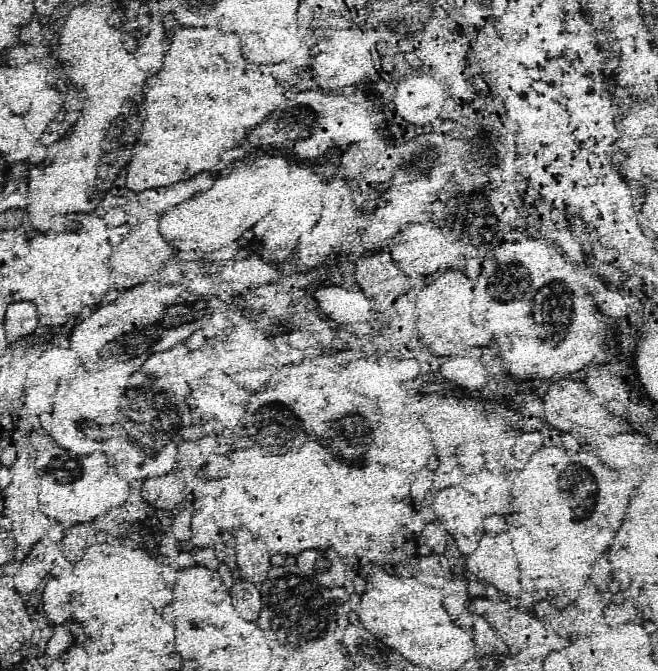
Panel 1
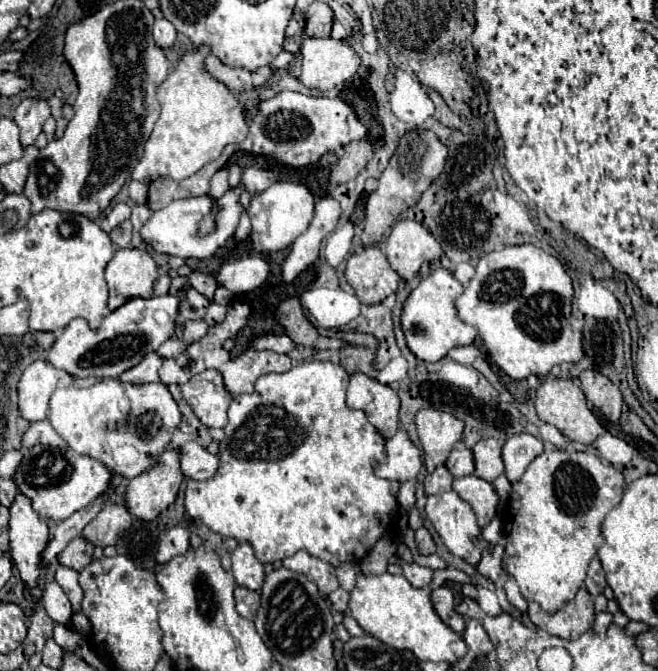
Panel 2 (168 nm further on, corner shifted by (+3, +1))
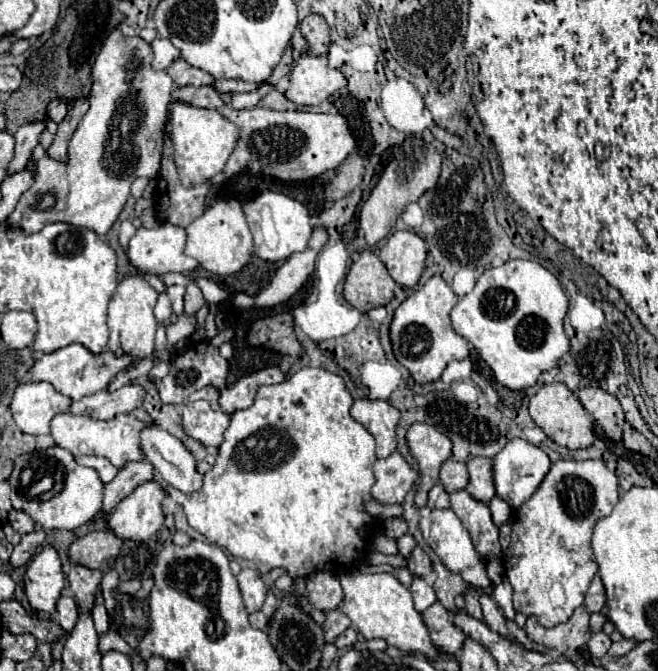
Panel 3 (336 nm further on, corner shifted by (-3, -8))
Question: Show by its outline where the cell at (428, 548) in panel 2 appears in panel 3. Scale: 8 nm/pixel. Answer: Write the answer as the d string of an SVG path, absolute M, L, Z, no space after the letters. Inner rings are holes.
M417 546L417 548L411 552L411 556L407 558L407 568L409 568L409 572L411 572L413 576L425 578L425 576L431 574L431 560L429 560L429 556Z

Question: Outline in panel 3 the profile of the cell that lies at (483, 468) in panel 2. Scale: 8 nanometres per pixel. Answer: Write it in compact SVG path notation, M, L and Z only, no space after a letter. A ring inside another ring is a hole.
M473 458L473 460L467 462L467 472L469 472L469 484L467 484L465 490L475 500L489 504L491 498L495 496L491 460L489 458Z

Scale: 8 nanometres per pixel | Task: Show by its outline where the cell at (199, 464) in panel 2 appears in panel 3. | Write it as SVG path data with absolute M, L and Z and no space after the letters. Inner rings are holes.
M149 424L139 436L141 452L155 466L161 478L183 494L191 494L201 488L203 476L197 472L193 454L169 432Z

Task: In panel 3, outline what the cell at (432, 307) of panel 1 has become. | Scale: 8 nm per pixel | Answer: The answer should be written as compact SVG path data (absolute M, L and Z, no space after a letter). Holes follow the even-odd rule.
M431 276L419 290L407 296L407 300L393 314L389 326L393 354L419 384L435 382L451 360L463 360L469 356L469 342L451 328L449 312L455 304L457 296L445 284L445 280L441 276Z

